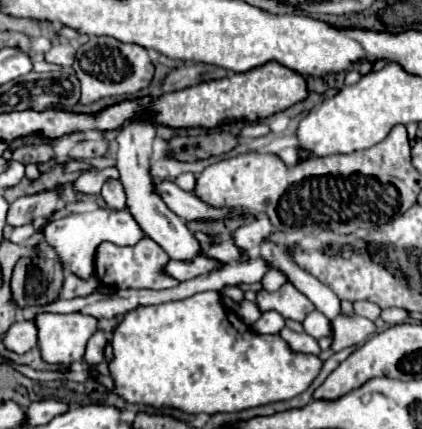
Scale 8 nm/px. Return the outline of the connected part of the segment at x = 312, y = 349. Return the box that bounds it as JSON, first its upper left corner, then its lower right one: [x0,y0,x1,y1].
[280,326,320,354]

